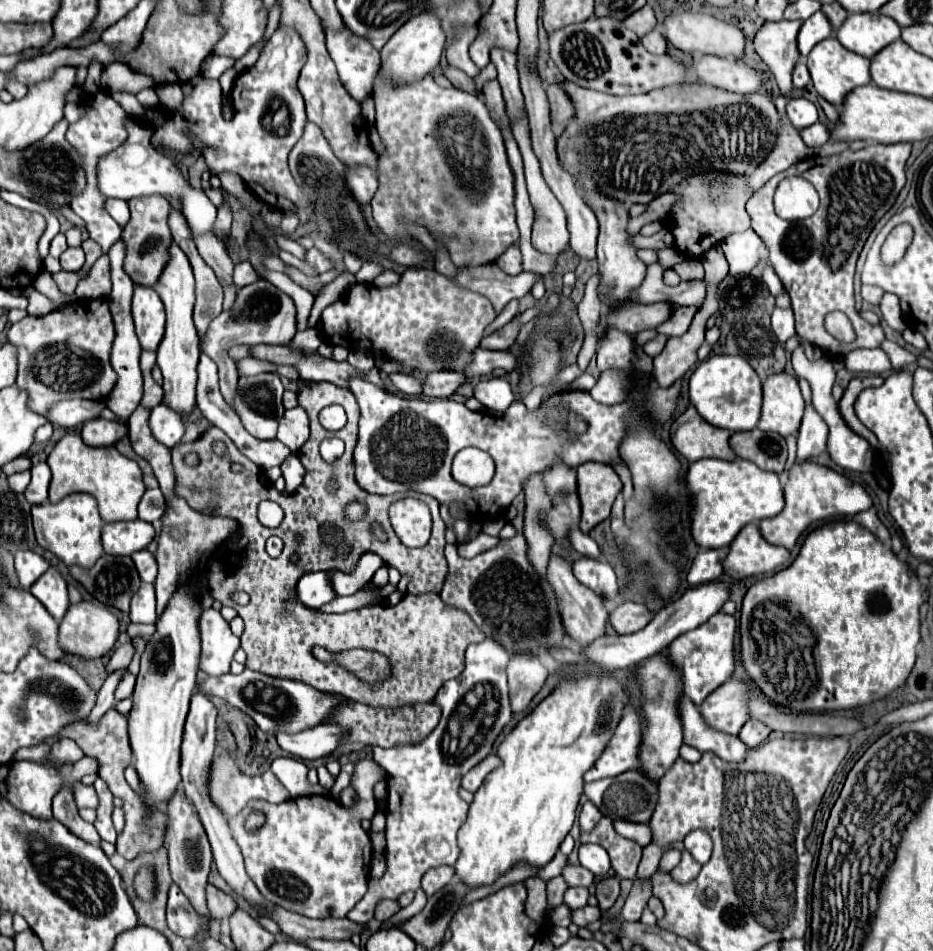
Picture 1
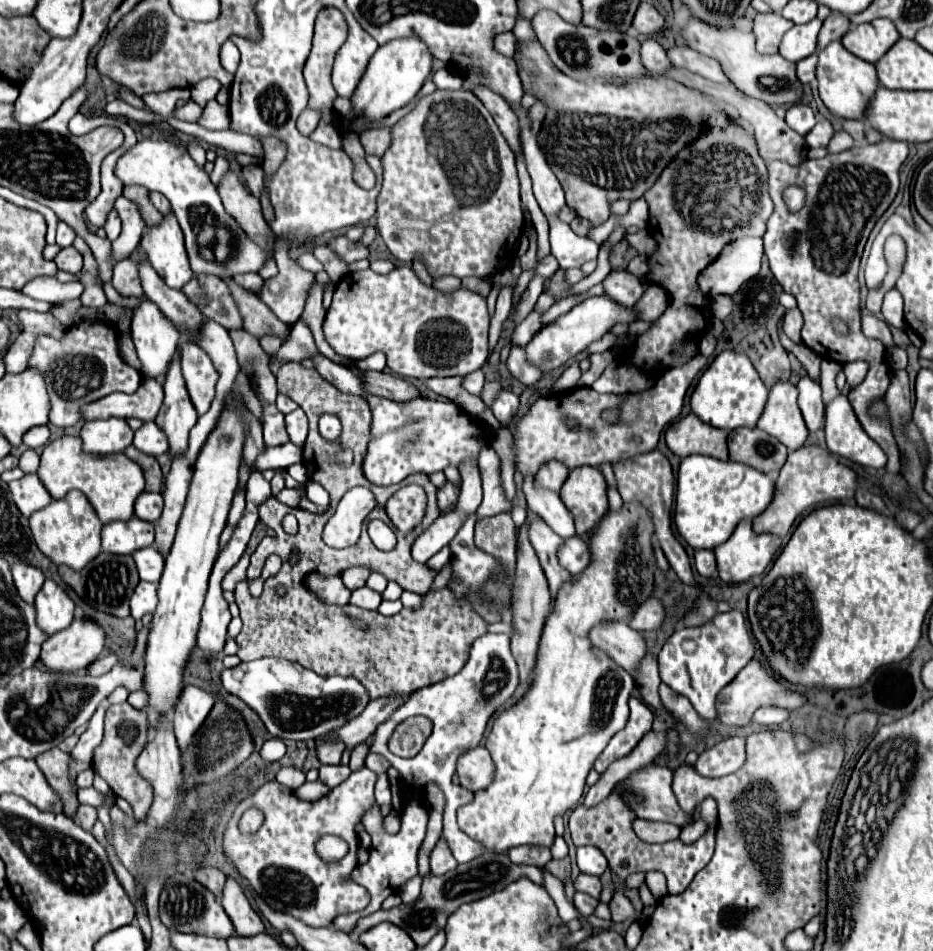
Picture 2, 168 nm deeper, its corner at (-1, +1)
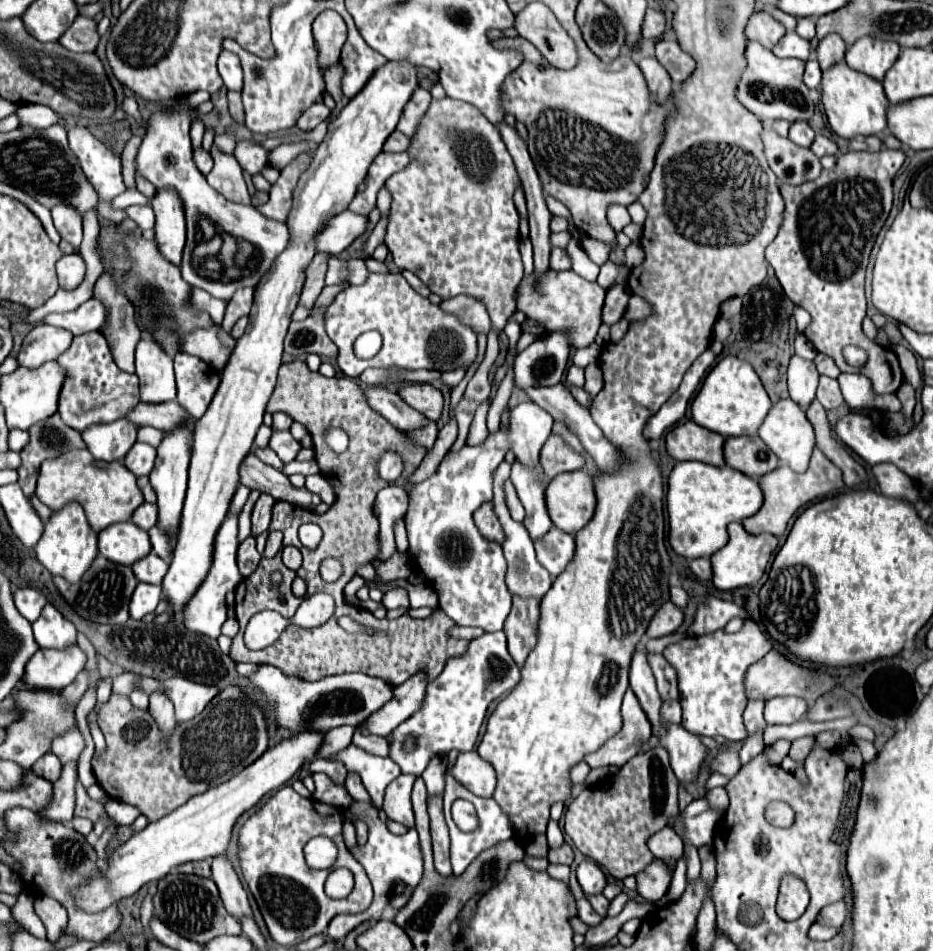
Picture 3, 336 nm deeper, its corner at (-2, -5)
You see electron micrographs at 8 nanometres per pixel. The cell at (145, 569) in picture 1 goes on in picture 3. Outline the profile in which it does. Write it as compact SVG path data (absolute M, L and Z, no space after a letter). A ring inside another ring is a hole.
M152 552L132 564L132 572L136 574L136 578L146 584L162 584L166 570L168 570L168 562Z

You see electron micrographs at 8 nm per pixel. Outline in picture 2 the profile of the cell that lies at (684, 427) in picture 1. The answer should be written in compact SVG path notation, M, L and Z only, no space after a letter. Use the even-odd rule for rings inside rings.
M695 414L671 424L665 432L667 446L673 454L685 458L691 454L707 454L711 458L729 460L727 432L701 422Z

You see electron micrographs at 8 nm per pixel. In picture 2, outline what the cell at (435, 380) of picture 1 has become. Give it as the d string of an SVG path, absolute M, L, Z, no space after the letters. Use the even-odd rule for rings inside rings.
M477 370L477 372L473 372L473 374L467 374L467 376L463 378L463 384L461 384L461 386L463 386L467 392L479 396L483 384L485 384L485 376L483 376L481 370Z

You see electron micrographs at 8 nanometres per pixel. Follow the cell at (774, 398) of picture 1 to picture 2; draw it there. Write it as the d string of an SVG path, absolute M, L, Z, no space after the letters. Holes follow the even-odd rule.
M777 382L771 392L767 406L757 422L757 428L779 438L789 450L797 450L807 440L807 426L803 422L801 410L797 406L797 388L795 384Z

